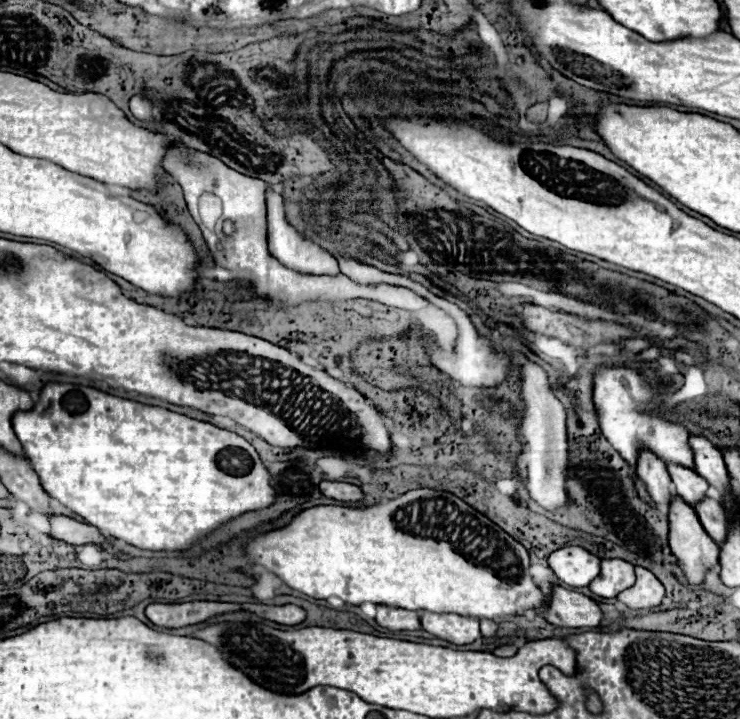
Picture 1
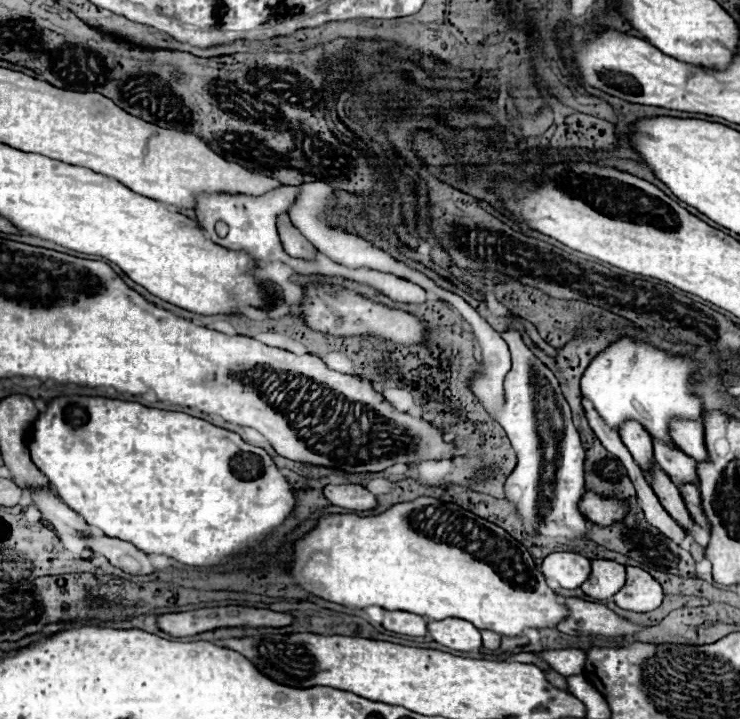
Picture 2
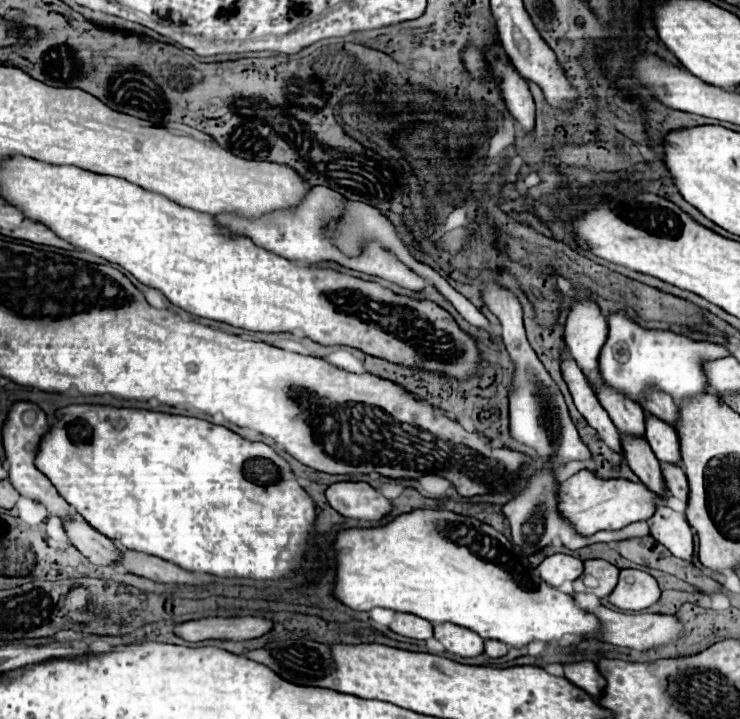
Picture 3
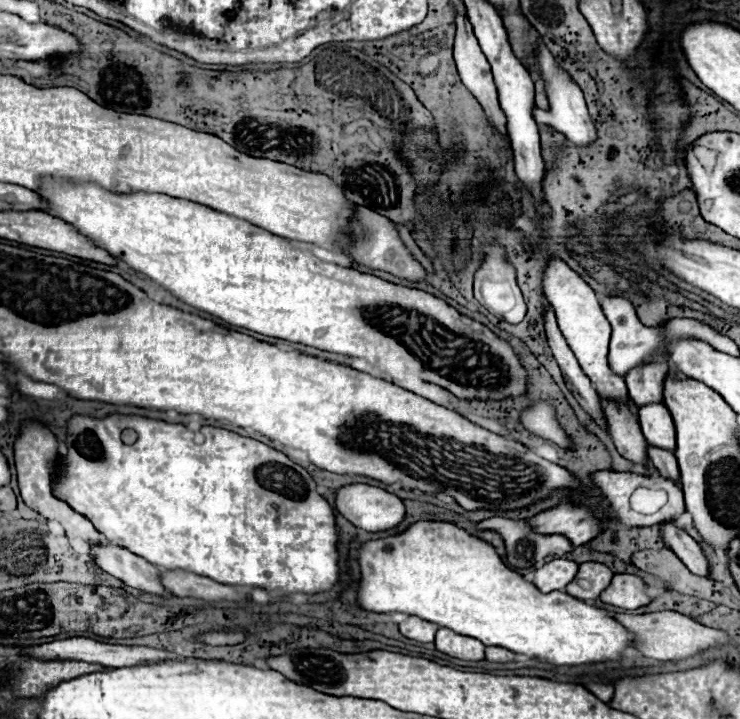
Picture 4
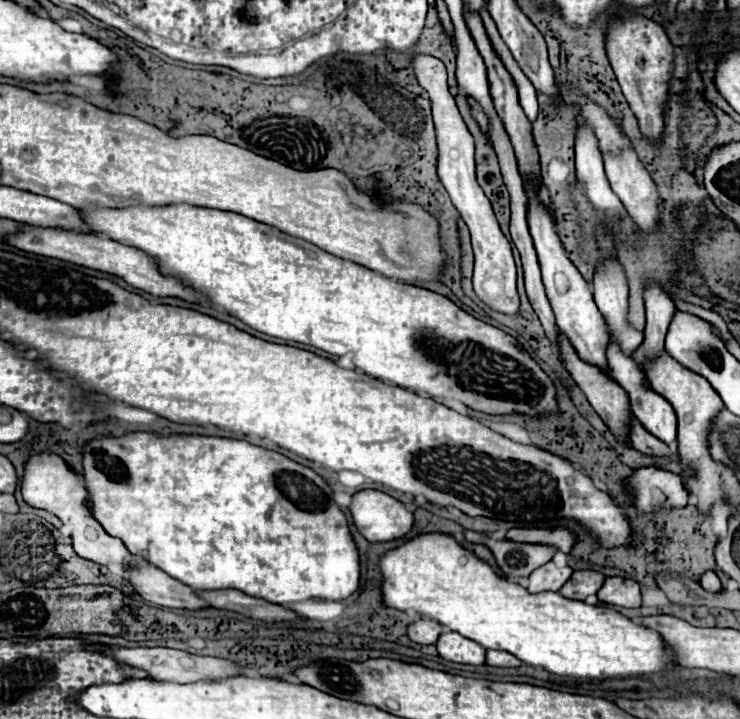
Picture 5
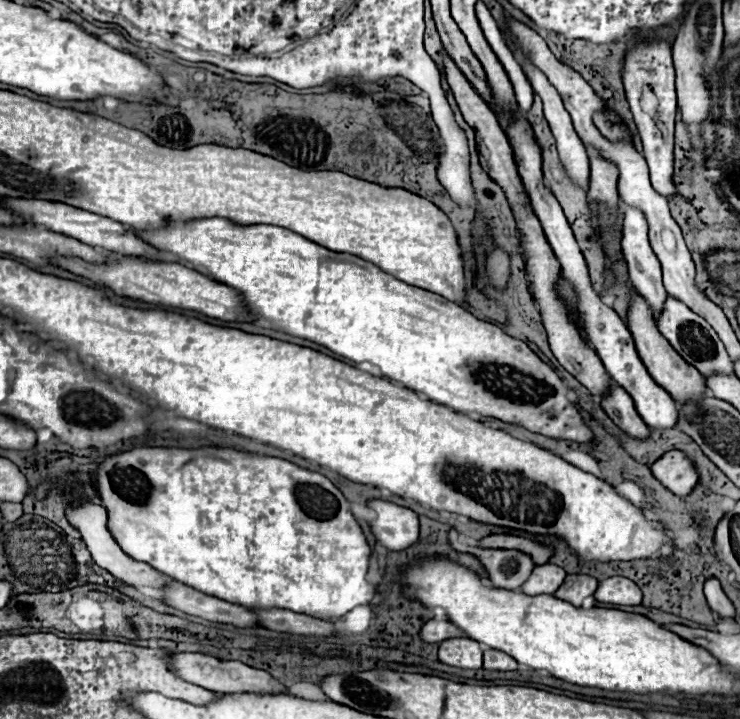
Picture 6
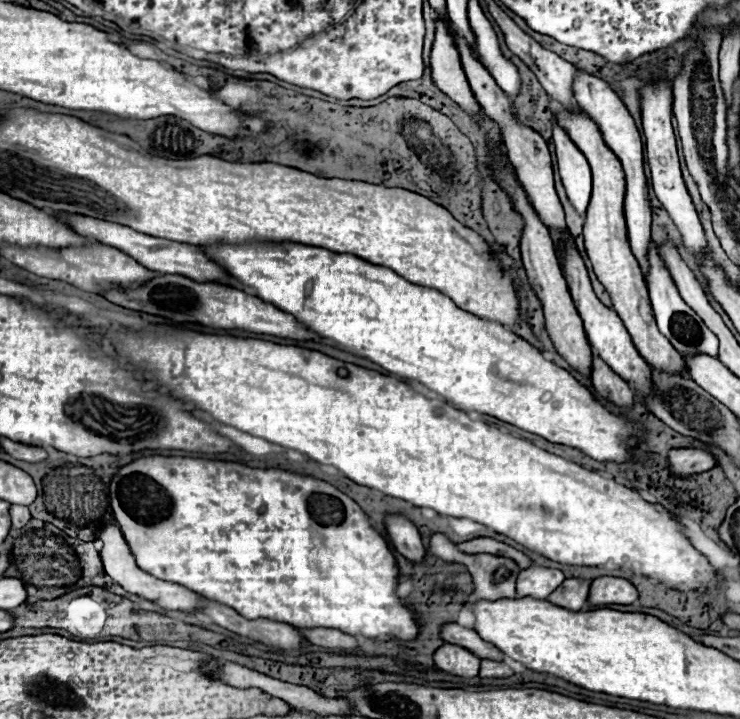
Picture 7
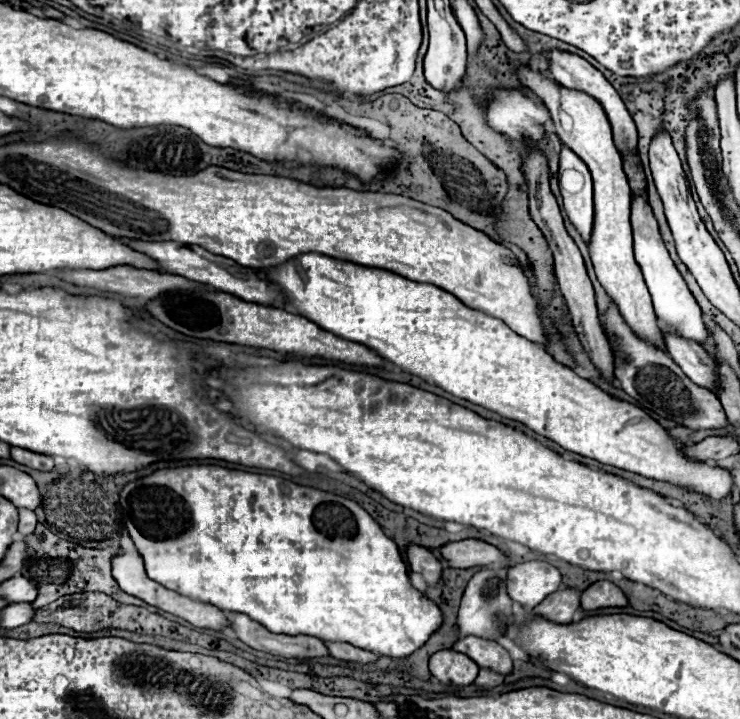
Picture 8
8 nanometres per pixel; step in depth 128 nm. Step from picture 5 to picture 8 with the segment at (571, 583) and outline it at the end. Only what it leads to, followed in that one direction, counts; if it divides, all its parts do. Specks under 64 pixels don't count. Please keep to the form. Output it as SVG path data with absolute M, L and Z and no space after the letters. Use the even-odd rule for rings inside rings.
M566 588L566 590L558 590L558 592L550 594L550 598L542 600L532 610L532 614L542 616L556 624L570 624L574 612L578 608L580 608L580 592Z

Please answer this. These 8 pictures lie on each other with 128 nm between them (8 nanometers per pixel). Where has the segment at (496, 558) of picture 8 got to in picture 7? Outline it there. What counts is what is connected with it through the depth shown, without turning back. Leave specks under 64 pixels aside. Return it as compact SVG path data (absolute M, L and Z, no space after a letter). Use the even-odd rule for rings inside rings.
M474 538L474 540L468 540L468 542L460 542L458 550L462 550L464 554L492 554L492 556L510 558L520 568L528 568L532 564L530 558L524 556L520 550L516 550L516 548L512 548L512 546L504 544L504 542L492 540L492 538Z

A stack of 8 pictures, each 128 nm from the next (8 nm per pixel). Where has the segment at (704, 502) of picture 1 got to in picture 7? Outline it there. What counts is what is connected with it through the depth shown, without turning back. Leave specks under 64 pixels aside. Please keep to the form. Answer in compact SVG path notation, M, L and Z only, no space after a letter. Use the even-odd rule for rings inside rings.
M592 350L592 384L596 388L596 392L606 398L612 400L616 406L620 408L630 408L634 402L634 392L630 390L628 382L622 380L594 350Z

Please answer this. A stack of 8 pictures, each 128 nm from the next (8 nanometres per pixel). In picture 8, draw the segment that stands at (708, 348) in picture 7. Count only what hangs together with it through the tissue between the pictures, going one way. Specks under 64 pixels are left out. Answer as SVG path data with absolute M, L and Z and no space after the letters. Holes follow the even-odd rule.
M624 154L624 172L628 176L628 184L632 190L632 230L634 230L634 254L636 254L636 262L642 268L644 280L648 284L648 290L652 294L652 302L654 302L654 310L656 316L662 324L668 324L674 328L674 332L682 338L690 338L694 342L706 342L708 340L708 332L702 320L702 310L696 304L692 292L688 290L684 278L680 276L680 272L676 270L674 262L668 256L668 250L662 242L660 236L660 228L658 222L652 214L652 208L648 204L646 198L646 178L644 178L644 168L640 164L638 154Z

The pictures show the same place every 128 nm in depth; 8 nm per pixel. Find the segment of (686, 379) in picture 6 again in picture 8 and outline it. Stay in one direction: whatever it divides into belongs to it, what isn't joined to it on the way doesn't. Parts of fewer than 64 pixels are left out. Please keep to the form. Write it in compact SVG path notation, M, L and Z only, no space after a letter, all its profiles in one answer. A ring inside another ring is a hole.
M528 66L516 68L518 80L528 86L550 110L556 134L562 140L564 146L568 146L586 166L590 168L592 180L594 180L594 230L590 238L590 256L596 270L598 282L604 286L608 296L618 304L618 310L626 324L638 334L640 338L646 338L650 344L664 350L662 334L656 322L656 314L652 308L650 294L646 290L646 282L642 278L640 266L634 260L632 250L632 228L630 228L630 202L632 194L628 188L626 174L622 170L622 158L620 152L614 146L612 140L612 126L606 118L606 112L602 110L602 104L598 104L590 94L580 90L570 90L560 86L558 82L546 78L540 72L530 70Z

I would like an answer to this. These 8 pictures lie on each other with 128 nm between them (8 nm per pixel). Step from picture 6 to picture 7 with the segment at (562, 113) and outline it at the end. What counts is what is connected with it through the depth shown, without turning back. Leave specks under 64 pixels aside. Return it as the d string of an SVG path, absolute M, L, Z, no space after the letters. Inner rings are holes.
M554 120L554 144L556 144L556 156L558 156L558 170L562 184L566 188L568 200L576 208L576 212L586 218L590 192L592 192L592 176L590 166L584 158L584 154L570 142L568 134L556 124Z

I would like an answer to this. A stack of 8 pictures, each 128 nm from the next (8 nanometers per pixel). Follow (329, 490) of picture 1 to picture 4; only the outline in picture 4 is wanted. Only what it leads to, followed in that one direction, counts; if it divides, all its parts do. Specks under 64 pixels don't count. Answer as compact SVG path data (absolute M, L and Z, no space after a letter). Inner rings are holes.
M368 484L344 486L336 492L336 508L354 526L368 532L384 532L404 520L404 504L398 496Z

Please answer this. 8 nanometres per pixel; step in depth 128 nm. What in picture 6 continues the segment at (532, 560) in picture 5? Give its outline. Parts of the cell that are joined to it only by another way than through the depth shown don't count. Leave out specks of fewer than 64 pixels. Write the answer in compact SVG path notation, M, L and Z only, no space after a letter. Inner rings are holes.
M450 530L448 544L456 552L476 556L484 566L492 588L518 590L522 582L526 582L526 578L530 576L530 570L534 568L530 556L518 554L518 550L482 550L480 546L460 544L456 530Z

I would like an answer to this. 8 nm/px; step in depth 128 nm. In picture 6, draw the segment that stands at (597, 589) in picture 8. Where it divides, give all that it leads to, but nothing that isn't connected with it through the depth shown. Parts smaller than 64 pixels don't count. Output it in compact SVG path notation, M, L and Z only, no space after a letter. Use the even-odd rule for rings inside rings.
M612 576L612 578L606 578L598 584L594 598L598 602L608 602L608 604L636 606L642 600L642 592L632 580L628 580L624 576Z

